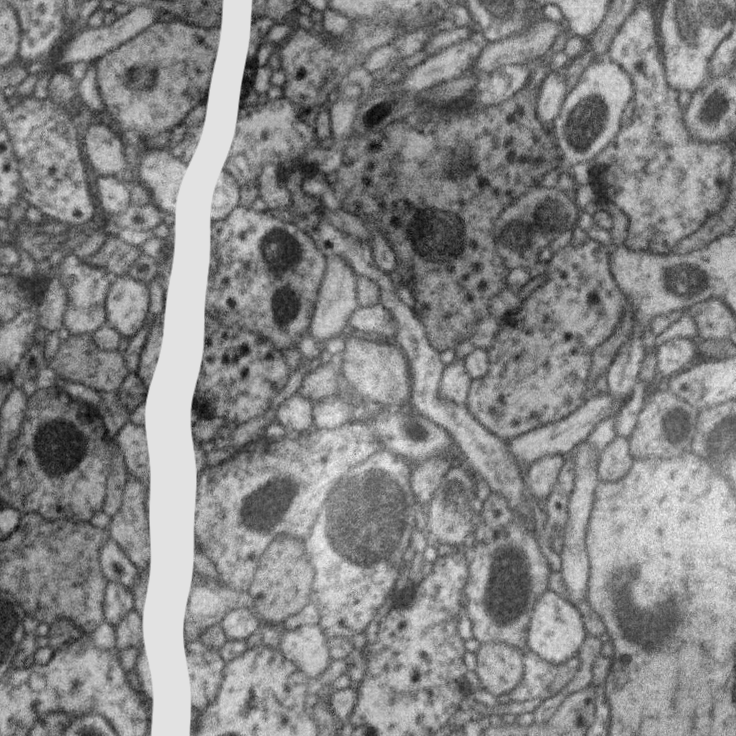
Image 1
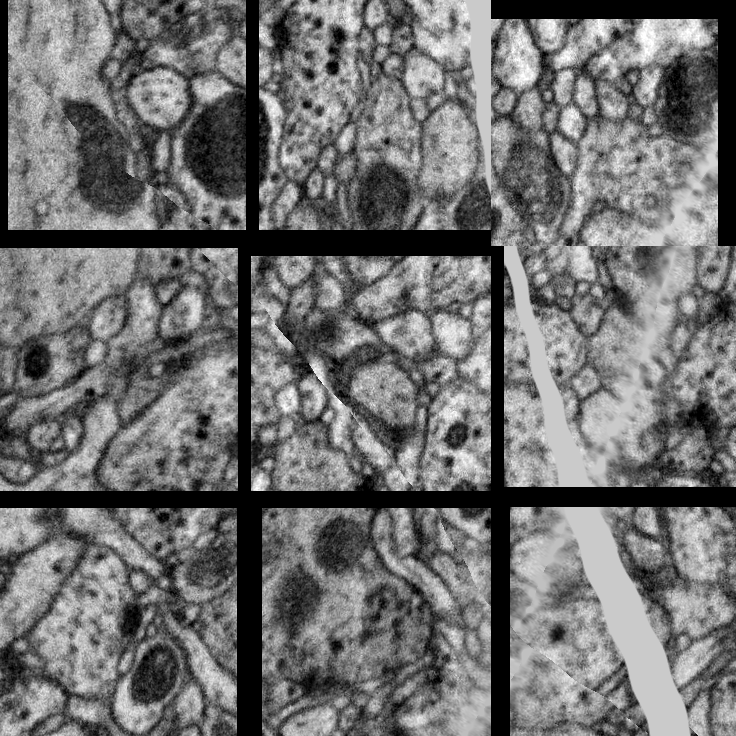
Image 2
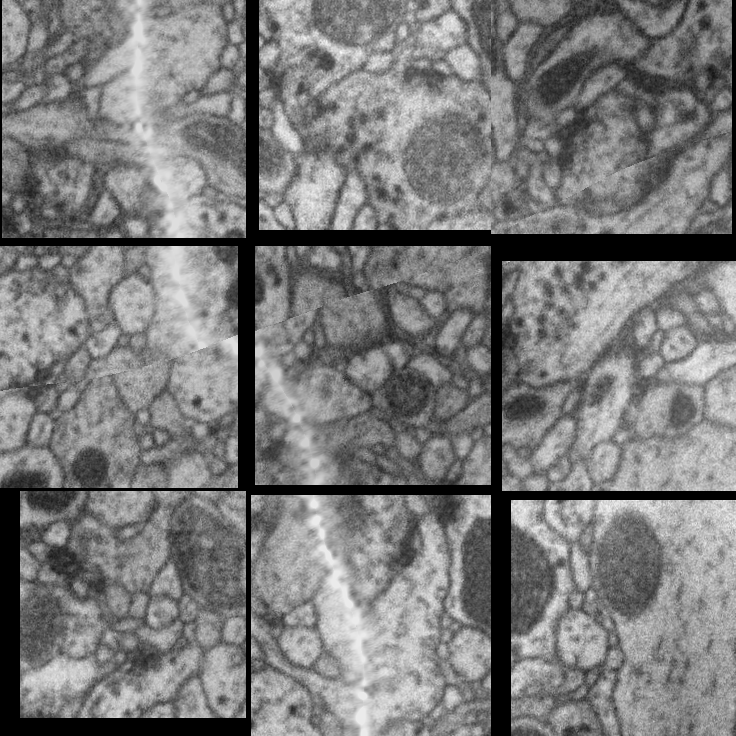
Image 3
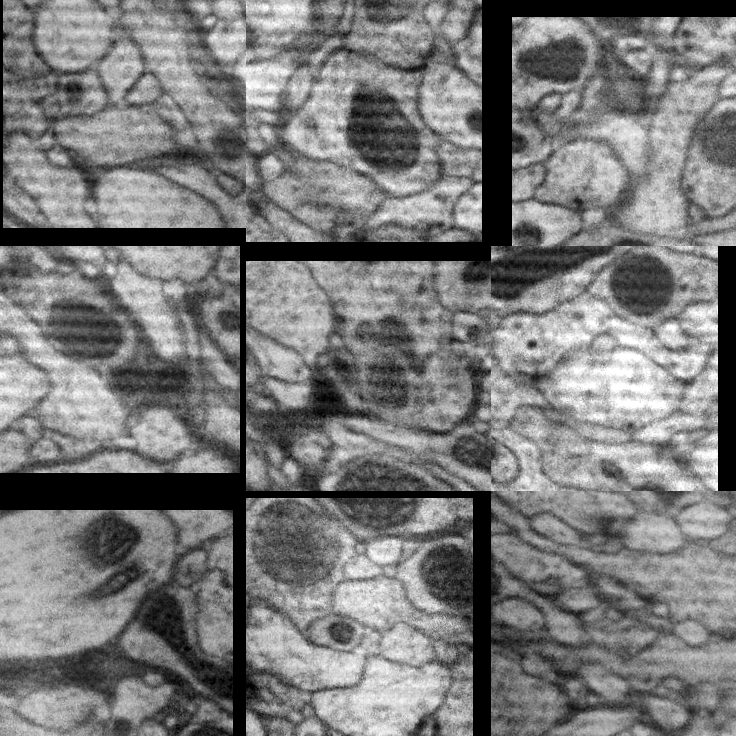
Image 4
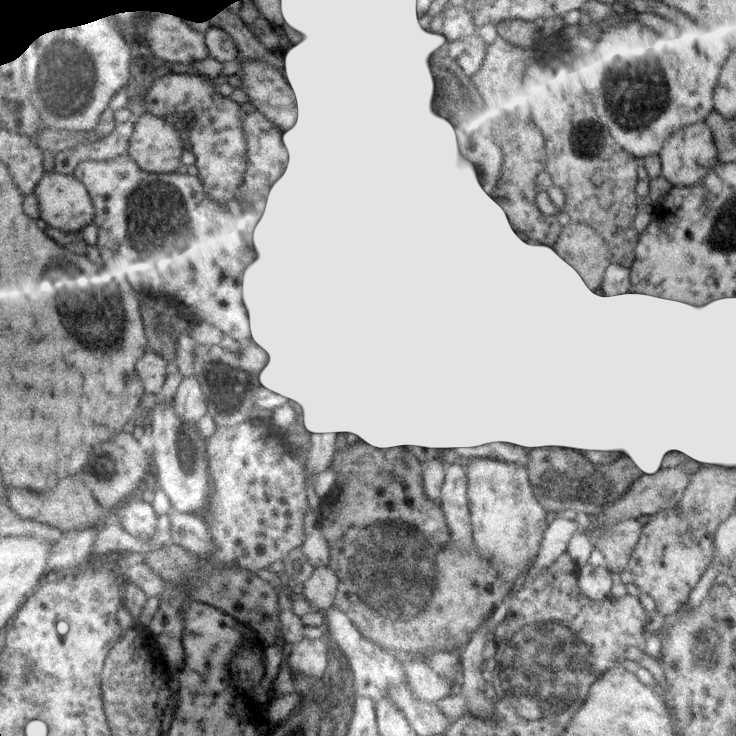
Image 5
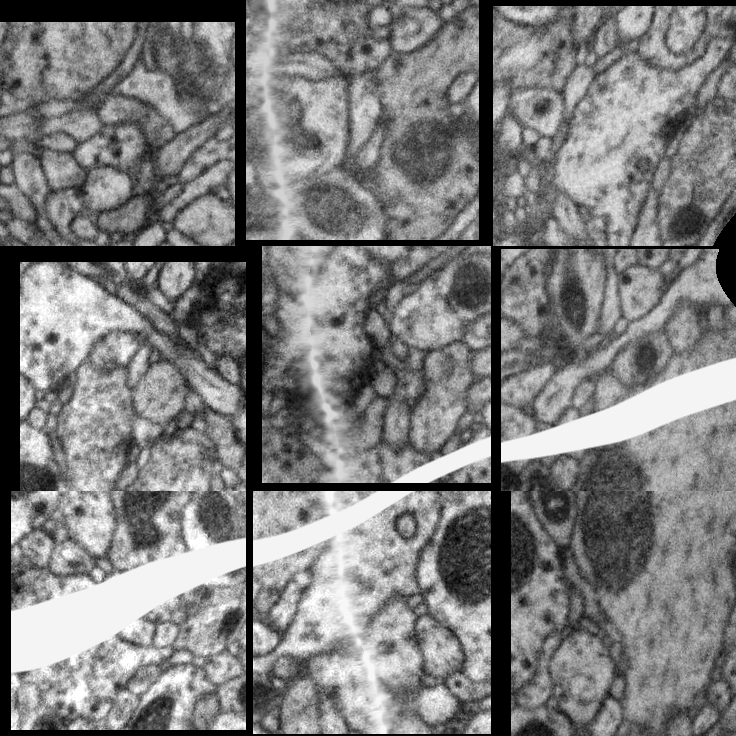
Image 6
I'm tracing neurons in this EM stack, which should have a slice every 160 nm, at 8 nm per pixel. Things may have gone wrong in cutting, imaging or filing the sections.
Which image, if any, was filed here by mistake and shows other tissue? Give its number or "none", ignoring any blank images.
4

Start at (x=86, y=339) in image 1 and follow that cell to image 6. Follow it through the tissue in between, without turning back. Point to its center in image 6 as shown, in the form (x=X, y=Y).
(x=160, y=398)

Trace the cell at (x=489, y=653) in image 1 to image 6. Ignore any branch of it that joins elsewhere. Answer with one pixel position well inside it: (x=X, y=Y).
(x=442, y=654)

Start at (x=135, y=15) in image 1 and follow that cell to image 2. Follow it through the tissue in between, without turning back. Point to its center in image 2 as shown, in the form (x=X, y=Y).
(x=688, y=664)

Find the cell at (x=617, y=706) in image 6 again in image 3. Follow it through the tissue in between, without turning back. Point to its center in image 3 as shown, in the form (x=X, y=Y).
(x=600, y=694)

